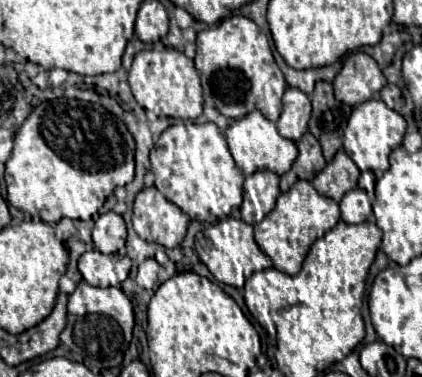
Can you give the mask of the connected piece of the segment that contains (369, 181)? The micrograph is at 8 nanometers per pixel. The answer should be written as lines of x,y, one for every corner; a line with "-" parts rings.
371,171
361,172
358,179
358,187
364,189
370,199
375,199
375,183
376,178

